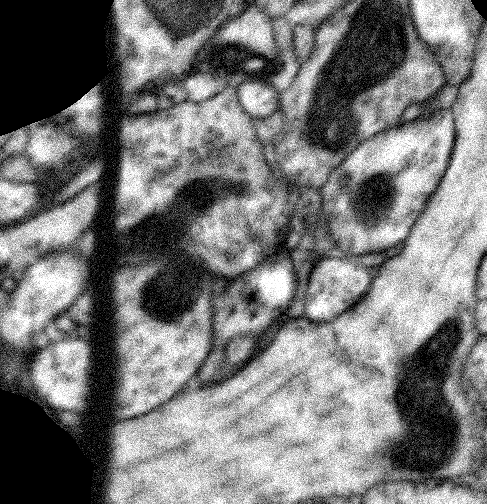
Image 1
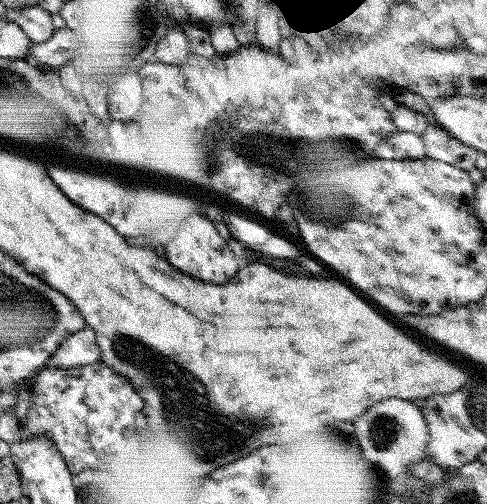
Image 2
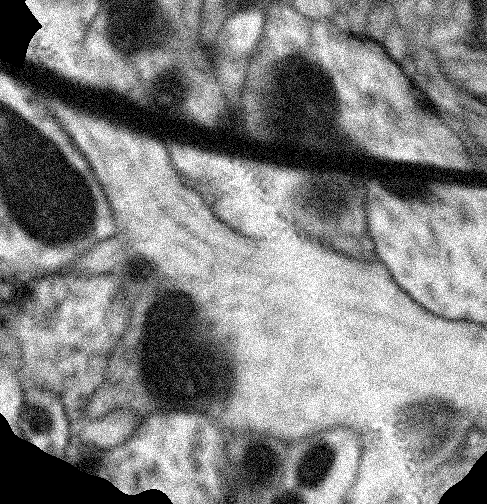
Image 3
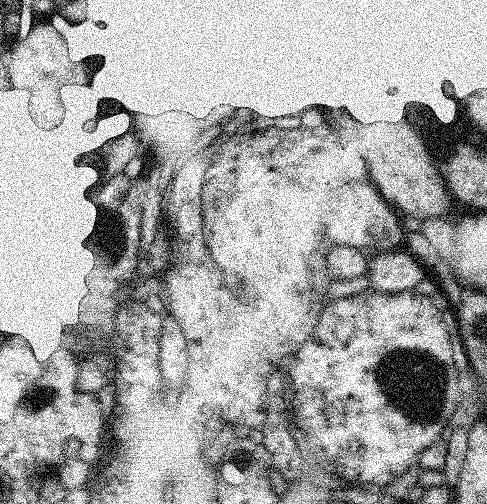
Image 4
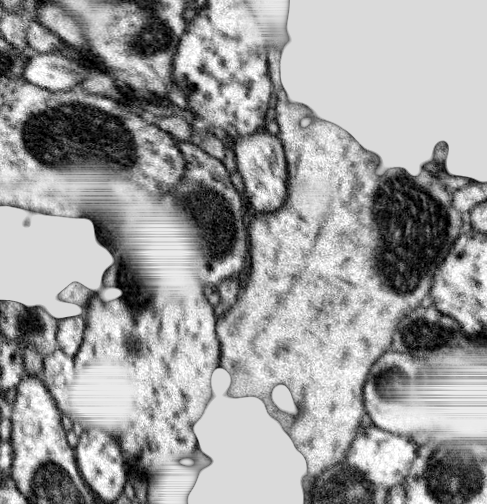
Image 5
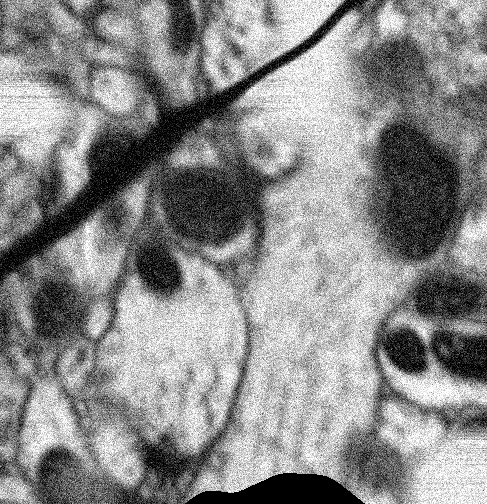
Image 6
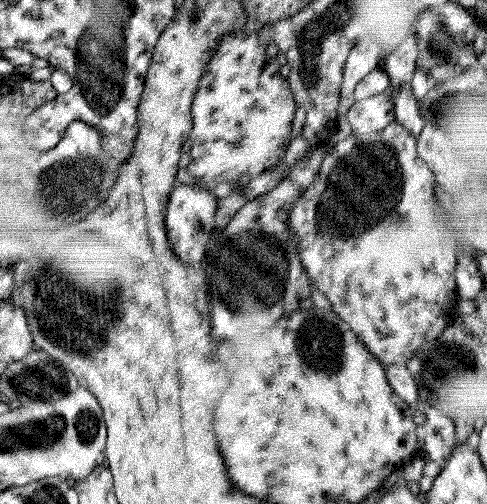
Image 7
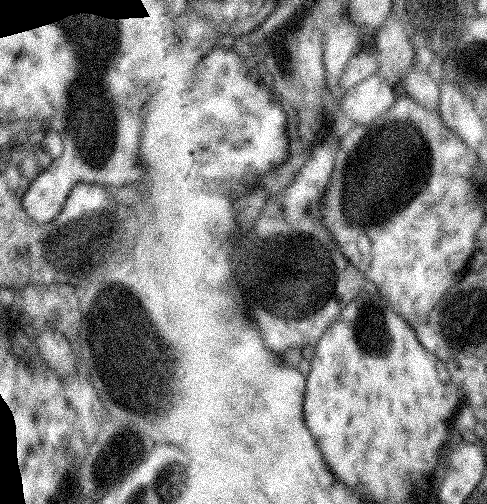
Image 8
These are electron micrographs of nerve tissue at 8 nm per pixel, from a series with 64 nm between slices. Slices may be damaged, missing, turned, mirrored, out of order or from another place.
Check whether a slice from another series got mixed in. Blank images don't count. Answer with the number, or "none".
4

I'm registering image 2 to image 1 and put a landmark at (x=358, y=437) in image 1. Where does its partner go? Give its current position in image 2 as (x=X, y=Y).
(x=258, y=398)

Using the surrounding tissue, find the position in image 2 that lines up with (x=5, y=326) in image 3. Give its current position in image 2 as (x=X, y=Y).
(x=26, y=426)

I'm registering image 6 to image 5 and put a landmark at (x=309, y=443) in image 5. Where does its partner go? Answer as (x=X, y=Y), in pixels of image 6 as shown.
(x=328, y=405)

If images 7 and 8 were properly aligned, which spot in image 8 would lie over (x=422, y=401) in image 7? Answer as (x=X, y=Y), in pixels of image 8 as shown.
(x=449, y=348)

